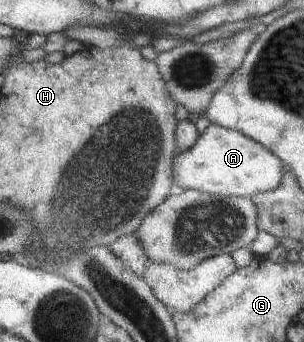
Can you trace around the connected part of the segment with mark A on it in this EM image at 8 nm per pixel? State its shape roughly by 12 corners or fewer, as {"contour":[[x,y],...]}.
{"contour":[[210,123],[178,152],[176,184],[250,197],[280,188],[284,162]]}

